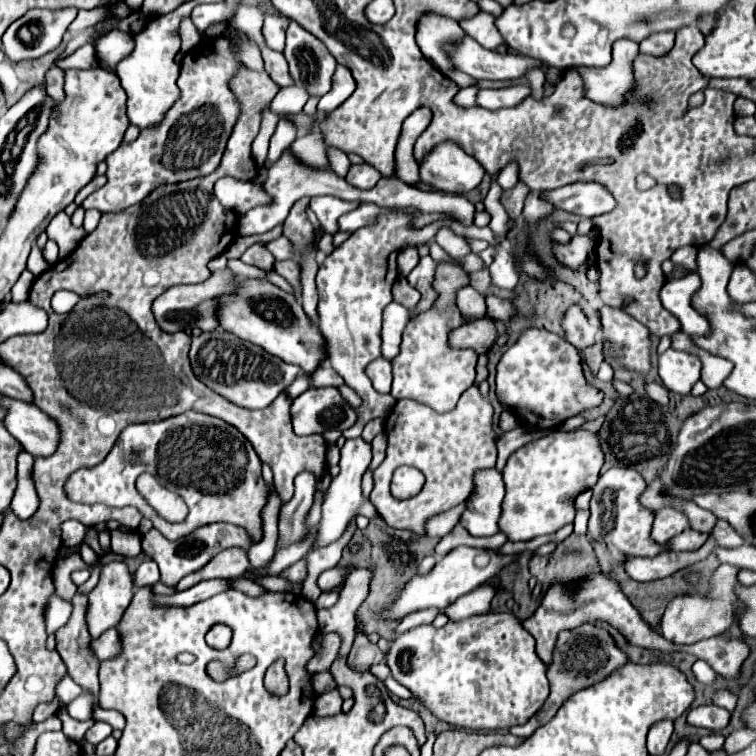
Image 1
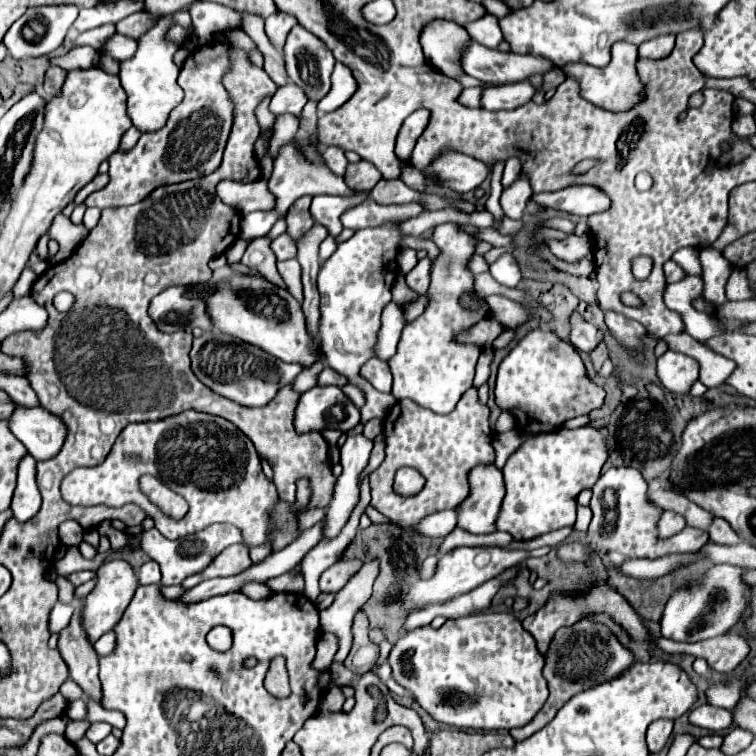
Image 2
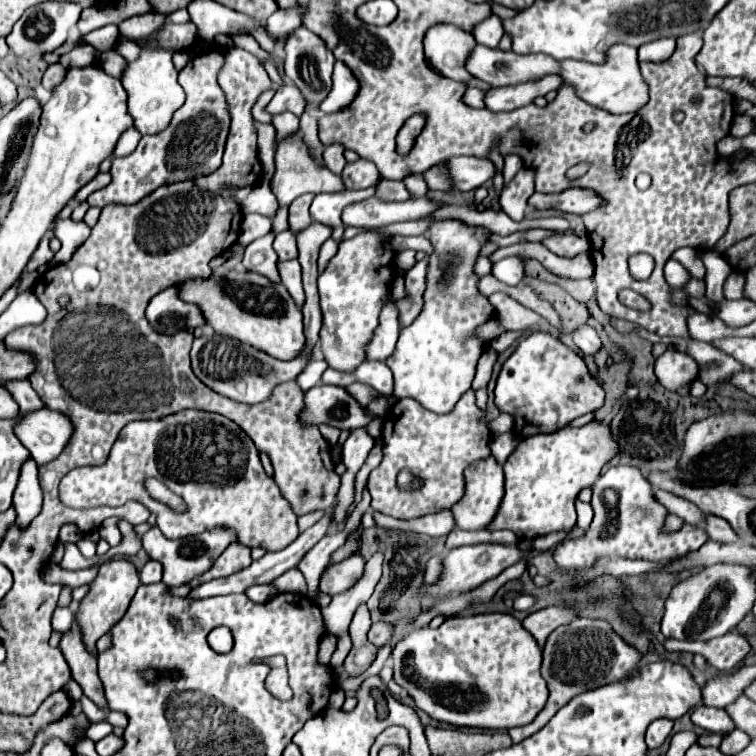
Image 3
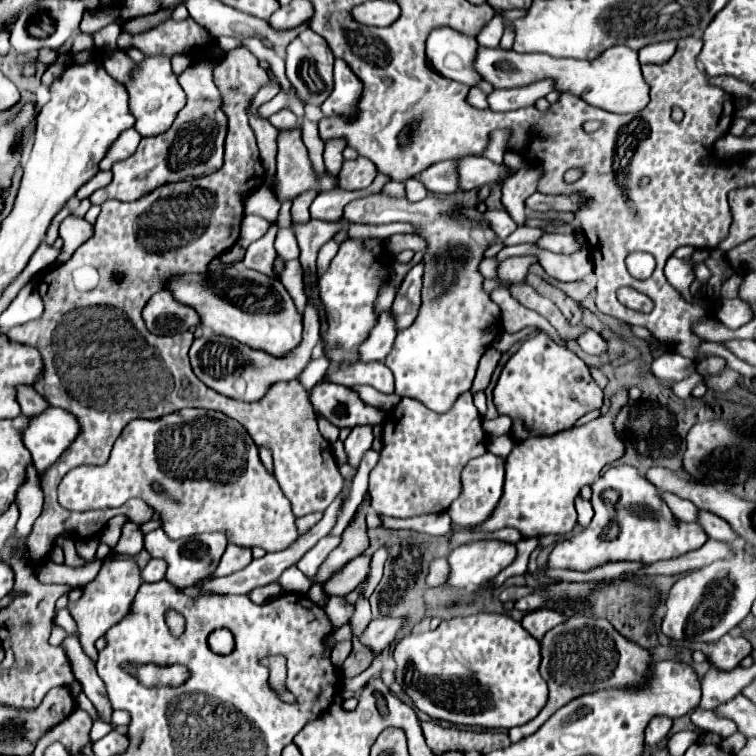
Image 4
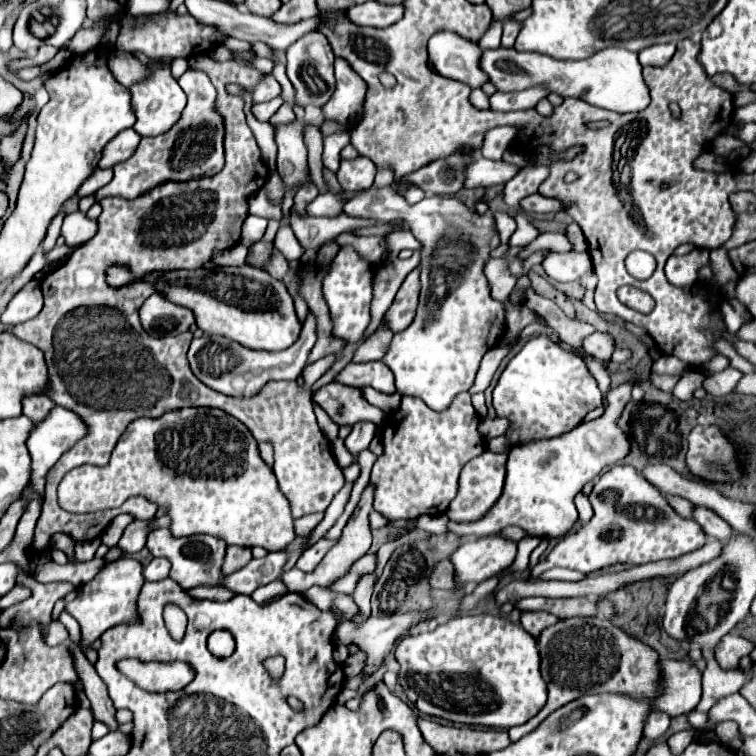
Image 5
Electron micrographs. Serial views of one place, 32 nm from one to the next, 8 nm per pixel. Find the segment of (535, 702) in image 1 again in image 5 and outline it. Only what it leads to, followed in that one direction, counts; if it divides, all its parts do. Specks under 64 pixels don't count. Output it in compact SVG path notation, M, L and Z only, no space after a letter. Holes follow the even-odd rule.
M476 614L456 616L440 624L434 632L420 632L406 636L396 646L396 660L400 664L400 686L408 700L428 716L440 716L458 724L482 724L492 728L512 728L528 722L546 704L546 682L540 676L540 654L536 638L520 624L504 616Z

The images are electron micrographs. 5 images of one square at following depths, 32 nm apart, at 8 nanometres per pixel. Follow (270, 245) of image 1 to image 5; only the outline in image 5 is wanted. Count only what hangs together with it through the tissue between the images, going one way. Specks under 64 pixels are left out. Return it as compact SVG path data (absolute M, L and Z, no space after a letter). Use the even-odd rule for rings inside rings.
M280 226L274 239L274 246L288 258L288 261L300 260L304 252L290 226Z

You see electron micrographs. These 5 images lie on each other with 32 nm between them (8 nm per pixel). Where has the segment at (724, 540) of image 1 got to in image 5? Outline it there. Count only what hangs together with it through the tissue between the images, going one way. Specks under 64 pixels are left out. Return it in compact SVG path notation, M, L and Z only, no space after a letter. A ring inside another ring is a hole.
M694 506L694 508L692 508L692 518L702 526L702 530L704 530L708 536L714 536L714 538L718 538L718 540L722 540L722 542L732 536L730 524L726 524L726 520L722 520L718 514L714 514L714 512L708 510L708 508Z

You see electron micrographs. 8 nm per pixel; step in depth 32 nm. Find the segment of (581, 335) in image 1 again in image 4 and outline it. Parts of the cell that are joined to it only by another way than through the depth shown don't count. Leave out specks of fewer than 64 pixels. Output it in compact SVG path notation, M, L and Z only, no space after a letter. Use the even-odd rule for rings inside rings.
M590 330L586 334L582 334L578 338L578 344L580 348L586 352L586 354L592 354L592 356L602 356L602 354L608 354L608 342L606 338L602 338L598 332Z

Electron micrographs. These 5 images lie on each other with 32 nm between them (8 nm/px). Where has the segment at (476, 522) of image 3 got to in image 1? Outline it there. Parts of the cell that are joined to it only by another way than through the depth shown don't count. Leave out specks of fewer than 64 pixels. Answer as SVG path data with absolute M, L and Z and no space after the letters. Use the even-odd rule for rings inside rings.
M496 468L474 472L474 492L466 500L466 510L460 516L460 524L472 536L492 536L498 532L500 504L504 498L502 474Z

